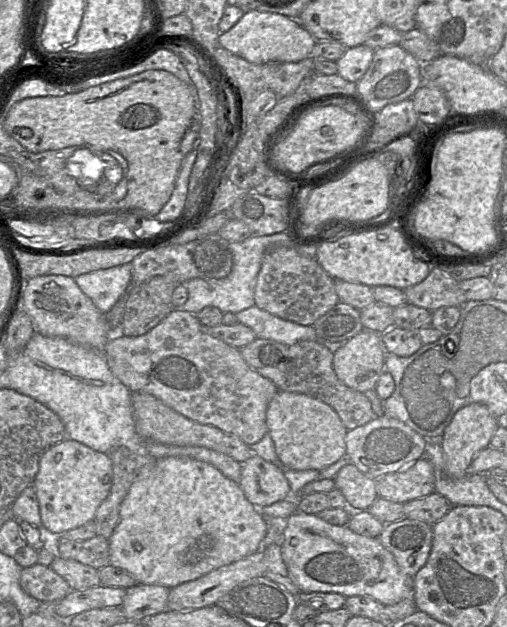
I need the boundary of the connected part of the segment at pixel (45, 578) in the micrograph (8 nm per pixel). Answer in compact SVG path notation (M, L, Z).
M35 564L23 568L20 576L21 588L40 602L57 602L71 590L67 581L50 566Z

